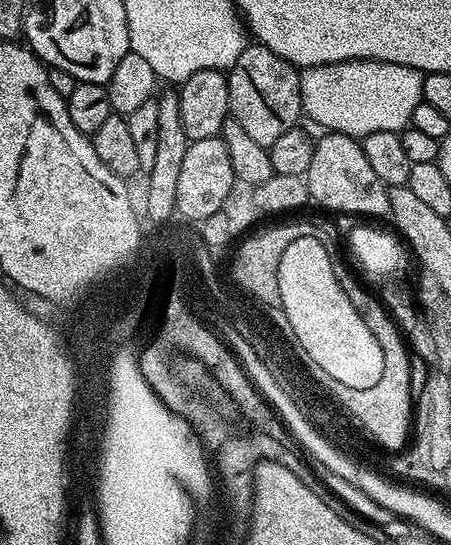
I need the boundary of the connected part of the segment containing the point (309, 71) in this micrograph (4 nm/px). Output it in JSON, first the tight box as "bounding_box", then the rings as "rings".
{"bounding_box":[300,58,423,140],"rings":[[[357,58],[323,66],[307,66],[300,73],[302,113],[321,129],[363,140],[374,132],[401,132],[410,126],[412,112],[422,100],[423,73],[404,64]]]}

